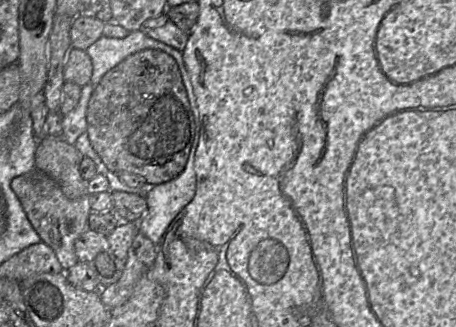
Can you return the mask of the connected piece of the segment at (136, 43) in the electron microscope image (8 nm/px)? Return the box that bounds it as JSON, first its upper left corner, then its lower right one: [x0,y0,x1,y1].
[86,30,197,117]

